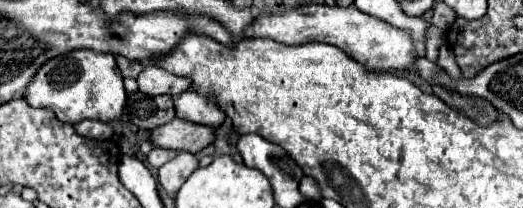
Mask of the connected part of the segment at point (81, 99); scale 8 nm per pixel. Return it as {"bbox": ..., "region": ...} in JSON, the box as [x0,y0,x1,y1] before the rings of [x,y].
{"bbox":[23,48,127,124],"region":[[[81,48],[47,60],[27,84],[23,98],[33,108],[47,108],[55,112],[61,122],[75,124],[87,118],[99,122],[119,120],[127,94],[123,88],[123,76],[115,64],[115,56]]]}

